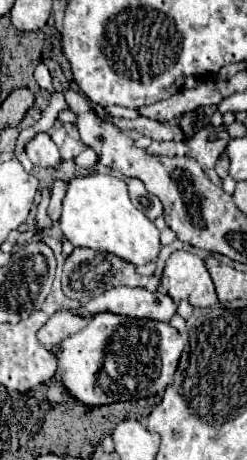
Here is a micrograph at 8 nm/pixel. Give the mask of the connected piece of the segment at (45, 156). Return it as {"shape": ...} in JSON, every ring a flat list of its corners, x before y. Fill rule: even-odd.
{"shape":[[39,133,33,141,29,141,25,153,35,167,55,167,61,161,59,149,47,133]]}

